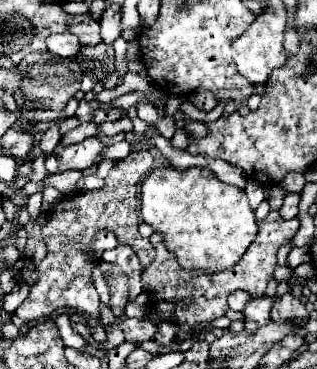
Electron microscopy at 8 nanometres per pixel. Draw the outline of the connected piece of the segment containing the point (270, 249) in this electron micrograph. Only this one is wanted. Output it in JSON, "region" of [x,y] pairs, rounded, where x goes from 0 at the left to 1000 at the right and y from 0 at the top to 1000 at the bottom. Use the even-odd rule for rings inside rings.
{"region":[[[849,575],[849,585],[817,607],[817,634],[798,650],[792,672],[767,688],[767,699],[722,732],[697,732],[678,743],[653,743],[634,732],[590,732],[558,715],[546,683],[533,683],[514,661],[514,640],[483,629],[476,661],[489,672],[489,705],[451,737],[451,786],[470,791],[489,813],[489,829],[514,867],[565,878],[558,916],[596,916],[603,894],[628,894],[628,873],[666,873],[710,851],[716,840],[716,802],[741,786],[773,786],[792,802],[830,802],[842,764],[861,753],[874,721],[874,678],[880,667],[905,661],[931,629],[943,623],[943,591],[893,596],[880,575]]]}

